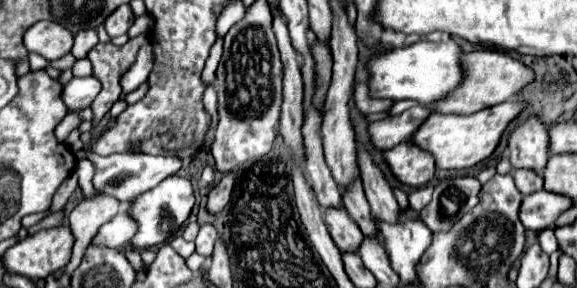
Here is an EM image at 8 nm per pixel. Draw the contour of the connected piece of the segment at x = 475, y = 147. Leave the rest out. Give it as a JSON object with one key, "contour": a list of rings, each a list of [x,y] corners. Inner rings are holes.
{"contour":[[[501,102],[491,108],[473,112],[469,116],[443,116],[443,114],[431,114],[411,136],[411,144],[423,148],[429,152],[435,160],[437,168],[445,170],[463,170],[471,168],[477,162],[485,160],[499,144],[501,134],[507,128],[507,122],[511,122],[519,112],[523,110],[523,104],[517,102]]]}

